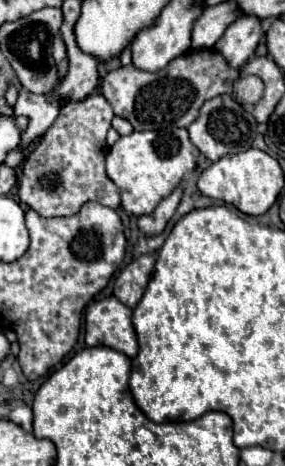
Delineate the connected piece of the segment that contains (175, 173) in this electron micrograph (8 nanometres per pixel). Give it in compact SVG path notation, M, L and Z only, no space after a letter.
M173 129L169 133L163 131L141 131L141 133L131 133L127 137L121 137L107 153L107 175L109 179L121 189L121 205L127 213L131 215L151 215L157 207L157 203L167 197L183 179L187 171L193 171L197 165L199 149L189 141L187 129Z

